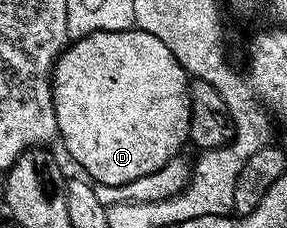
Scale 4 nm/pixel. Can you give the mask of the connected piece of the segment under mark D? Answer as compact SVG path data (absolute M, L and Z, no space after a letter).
M136 28L95 32L70 41L53 65L53 103L59 142L99 185L123 185L158 172L182 153L189 142L191 124L190 77L171 56L171 48Z

